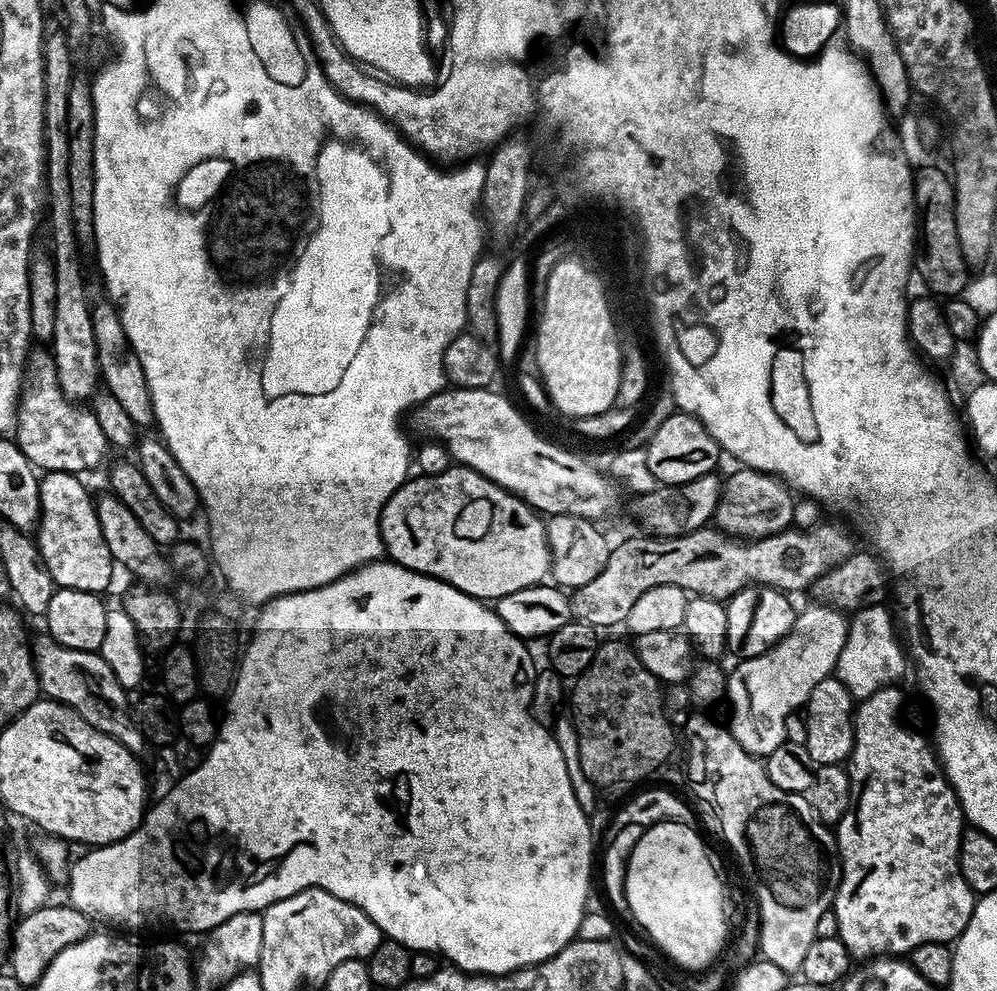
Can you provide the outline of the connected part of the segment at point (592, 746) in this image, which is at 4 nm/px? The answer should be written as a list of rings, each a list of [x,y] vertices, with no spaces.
[[[605,639],[594,662],[573,684],[570,713],[576,724],[582,768],[597,789],[636,784],[671,758],[672,724],[664,713],[665,689],[661,680],[642,666],[631,643]]]

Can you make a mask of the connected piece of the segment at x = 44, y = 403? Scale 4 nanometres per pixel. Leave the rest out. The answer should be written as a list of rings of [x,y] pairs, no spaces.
[[[36,346],[24,363],[24,380],[20,383],[20,402],[16,405],[16,445],[26,454],[32,467],[44,472],[85,474],[96,468],[110,452],[108,440],[92,410],[77,406],[59,388],[55,358],[44,346]]]

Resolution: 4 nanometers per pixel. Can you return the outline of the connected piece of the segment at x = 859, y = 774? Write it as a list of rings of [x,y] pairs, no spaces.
[[[900,686],[882,688],[869,697],[861,699],[854,708],[854,746],[852,754],[846,761],[848,776],[852,779],[854,799],[848,813],[835,825],[836,845],[840,851],[840,885],[836,891],[836,899],[833,900],[831,911],[838,918],[837,937],[845,944],[846,950],[852,958],[864,962],[869,958],[900,958],[926,942],[938,942],[951,945],[966,930],[970,922],[970,914],[974,910],[978,896],[972,891],[972,887],[962,878],[960,869],[960,839],[966,827],[964,811],[960,805],[960,799],[952,788],[948,776],[944,772],[944,766],[937,756],[931,739],[928,740],[920,732],[915,732],[904,721],[904,692]]]

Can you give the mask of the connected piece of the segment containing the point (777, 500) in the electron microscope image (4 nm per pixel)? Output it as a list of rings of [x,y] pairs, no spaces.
[[[743,466],[737,469],[729,480],[723,481],[714,517],[715,527],[729,536],[745,540],[756,540],[759,536],[783,532],[792,524],[793,489],[779,476],[772,476],[768,472],[759,472]]]

